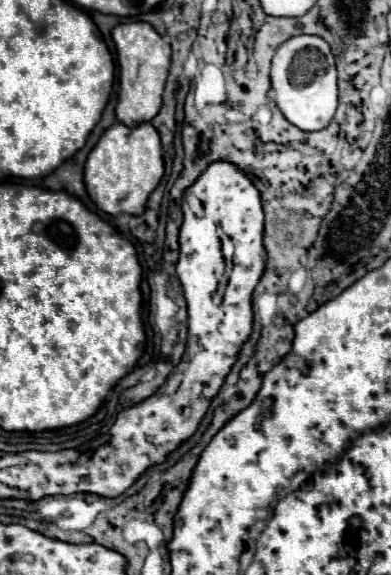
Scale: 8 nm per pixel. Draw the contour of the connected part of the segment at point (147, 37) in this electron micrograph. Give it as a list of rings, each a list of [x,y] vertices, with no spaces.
[[[134,21],[116,25],[112,31],[112,39],[118,49],[120,63],[120,93],[116,105],[116,117],[128,127],[136,127],[144,121],[152,121],[162,107],[164,83],[170,69],[170,43],[156,33],[150,23]]]

